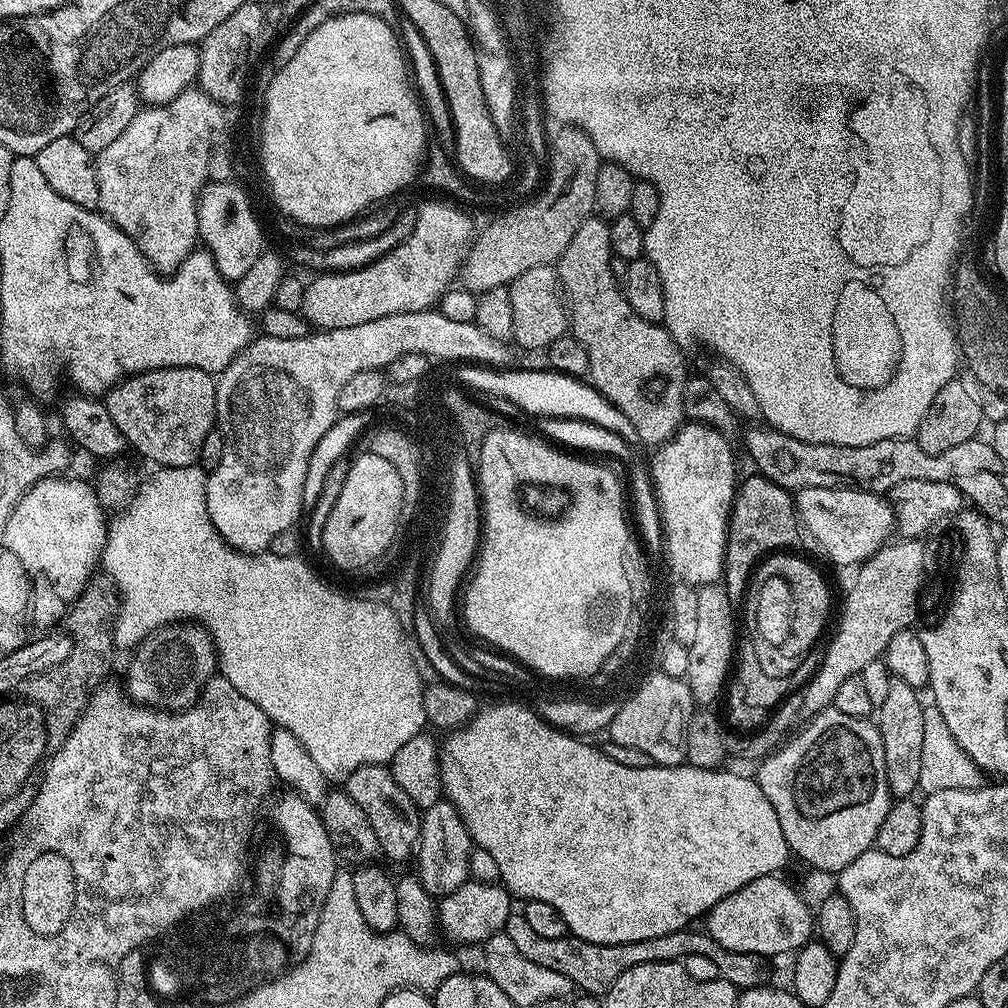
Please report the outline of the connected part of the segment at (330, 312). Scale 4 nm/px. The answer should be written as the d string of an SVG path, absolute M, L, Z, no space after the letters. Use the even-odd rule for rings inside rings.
M434 198L429 204L424 204L420 208L420 213L416 216L416 225L412 228L412 236L408 236L400 245L397 246L393 252L385 254L381 260L376 260L373 264L368 264L365 268L356 268L353 272L328 272L325 276L316 276L311 281L310 279L305 283L304 293L302 294L302 306L300 307L300 315L308 322L313 329L327 330L330 328L345 328L346 326L362 326L362 322L374 322L374 318L386 318L390 314L406 314L407 312L426 312L435 309L440 302L440 295L442 295L447 288L453 287L454 279L457 277L464 257L470 247L470 241L474 236L474 228L472 232L472 220L460 208L455 208L455 203L446 202L450 204L443 204L443 199Z

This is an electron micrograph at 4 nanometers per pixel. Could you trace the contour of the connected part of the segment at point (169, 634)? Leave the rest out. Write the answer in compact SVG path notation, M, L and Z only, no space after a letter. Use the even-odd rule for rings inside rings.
M186 622L160 628L141 642L131 656L126 683L128 695L137 703L161 710L179 710L194 704L204 683L218 668L212 640L202 628Z

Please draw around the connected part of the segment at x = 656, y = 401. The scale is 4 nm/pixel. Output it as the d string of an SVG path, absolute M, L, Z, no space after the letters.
M593 214L578 226L578 234L570 238L570 246L562 250L554 267L563 299L566 301L568 326L571 335L588 352L587 379L593 388L598 389L626 418L630 418L634 430L638 430L640 444L662 446L685 423L684 387L688 385L690 373L684 365L684 351L676 343L663 323L646 322L646 318L638 318L634 310L630 310L630 302L626 302L621 285L610 268L613 258L610 246L609 221Z

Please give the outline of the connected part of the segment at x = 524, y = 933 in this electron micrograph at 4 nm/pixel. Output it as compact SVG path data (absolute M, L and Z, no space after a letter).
M519 915L509 916L504 926L505 934L514 942L515 948L530 958L537 966L546 966L549 970L555 970L557 974L566 974L570 982L581 993L603 994L608 991L626 970L630 970L639 964L663 964L665 962L676 962L680 956L701 956L704 960L709 960L717 968L719 975L738 990L745 988L762 988L769 983L772 976L772 968L769 957L762 954L750 954L749 952L735 952L726 950L714 942L714 938L709 936L707 931L692 932L671 932L662 934L662 938L646 938L642 942L626 942L625 944L595 944L586 942L582 938L571 934L562 938L538 938L538 933L522 926Z

